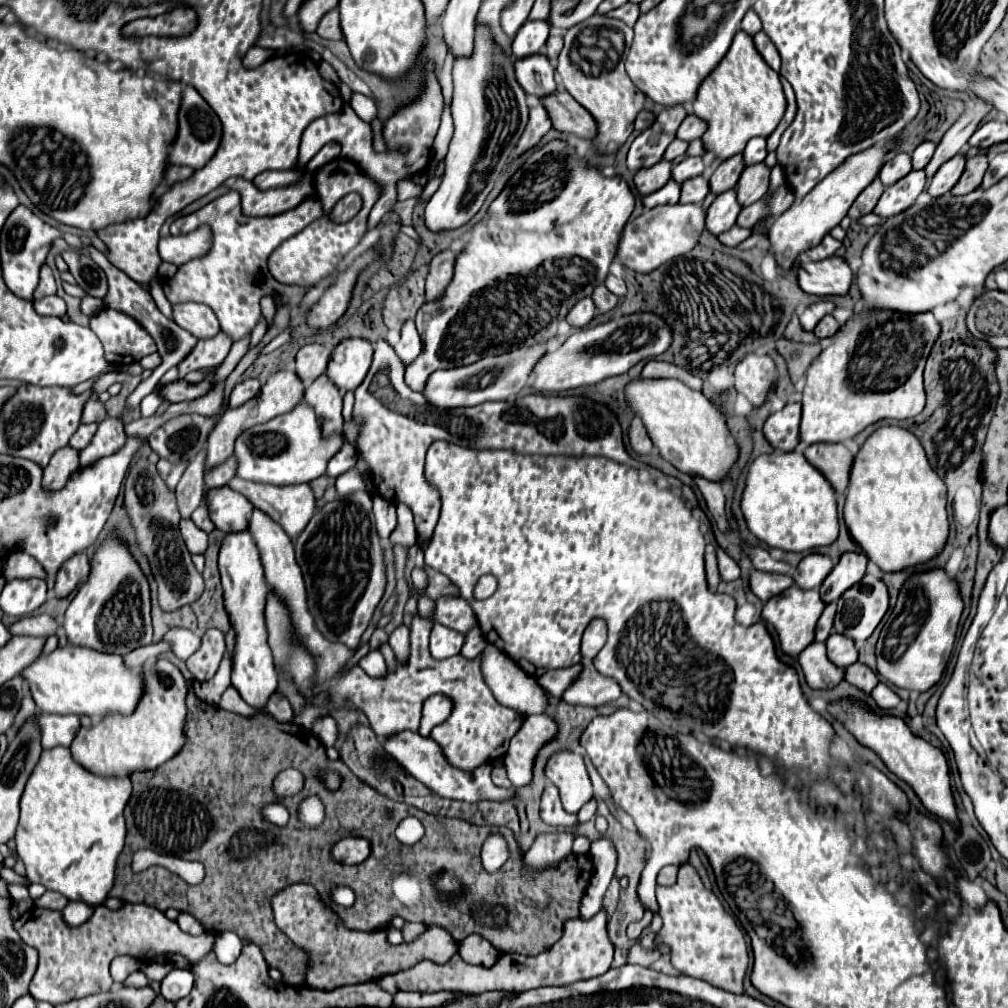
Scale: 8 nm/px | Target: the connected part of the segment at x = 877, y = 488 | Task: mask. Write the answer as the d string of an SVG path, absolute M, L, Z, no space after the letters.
M880 427L866 439L852 465L844 521L852 539L884 573L924 565L944 551L950 533L946 485L932 471L912 433L900 427Z

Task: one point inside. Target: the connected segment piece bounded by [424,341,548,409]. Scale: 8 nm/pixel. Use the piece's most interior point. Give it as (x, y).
(492, 378)

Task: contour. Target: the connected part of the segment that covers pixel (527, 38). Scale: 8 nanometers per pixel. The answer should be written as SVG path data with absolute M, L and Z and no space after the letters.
M526 21L514 37L514 43L512 43L514 55L520 59L520 57L540 53L548 39L548 33L550 33L550 27L546 21Z

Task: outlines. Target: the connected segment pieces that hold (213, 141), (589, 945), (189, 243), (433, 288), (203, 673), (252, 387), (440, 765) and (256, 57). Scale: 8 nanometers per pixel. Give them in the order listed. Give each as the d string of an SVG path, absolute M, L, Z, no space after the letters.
M186 85L178 111L178 135L176 141L172 141L172 149L170 149L170 163L200 169L212 159L212 155L220 145L220 139L222 139L222 125L218 115L192 85Z
M602 907L592 921L582 921L582 919L570 919L564 925L564 935L554 947L548 951L540 953L538 957L526 957L518 953L506 953L500 955L498 963L492 969L480 967L480 965L470 965L462 961L458 953L444 963L436 965L432 961L422 961L414 965L412 969L398 971L394 975L384 975L376 983L384 987L388 993L398 993L398 991L418 991L418 993L436 993L436 991L458 991L458 993L486 993L486 991L510 991L510 993L520 993L544 985L570 985L582 979L592 979L610 969L612 955L614 955L614 945L606 933L606 909Z
M202 225L188 235L164 237L160 239L158 245L162 261L170 261L174 265L182 265L186 261L204 257L210 247L212 247L212 231L208 225Z
M446 249L432 259L430 273L426 279L426 299L428 301L440 297L444 293L444 289L448 287L448 283L452 281L456 257L458 257L458 253L454 253L452 249Z
M208 629L202 635L202 647L186 659L186 667L194 679L212 679L218 671L224 653L224 635L218 629Z
M244 379L240 381L232 395L230 395L230 407L238 407L238 405L244 405L246 401L250 401L252 397L256 397L256 393L260 391L260 381L258 379Z
M412 731L400 733L400 737L388 737L388 741L384 741L382 745L384 745L384 751L390 753L400 765L404 765L404 769L412 777L422 781L428 789L432 789L440 797L476 803L476 801L484 801L484 799L504 801L504 799L508 799L514 793L512 789L500 789L500 787L496 787L492 783L492 779L490 779L492 763L482 765L480 769L474 769L472 773L460 773L458 769L452 769L452 765L448 765L444 761L444 753L440 753L440 747L432 739L424 739L418 733L412 733Z
M252 47L246 55L244 55L244 59L242 59L242 65L246 67L246 69L254 69L254 67L258 67L258 65L262 65L264 61L268 61L272 57L272 51L270 49L262 49L262 47Z

